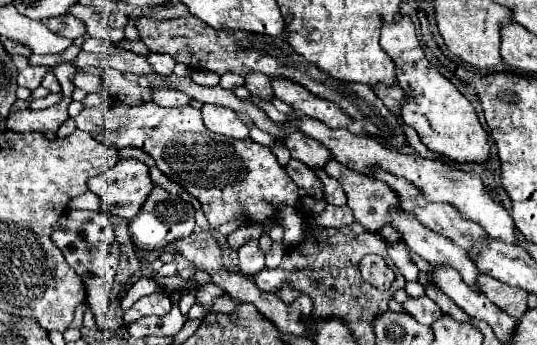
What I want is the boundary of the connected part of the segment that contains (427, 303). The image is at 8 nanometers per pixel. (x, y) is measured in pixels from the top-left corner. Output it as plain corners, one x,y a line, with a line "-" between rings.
427,296
411,298
411,300
403,302
401,306
403,306
405,312
415,316
417,322
427,324
427,326
431,326
431,322
435,322
435,318
439,318
439,314
441,314
441,308
431,298
427,298

